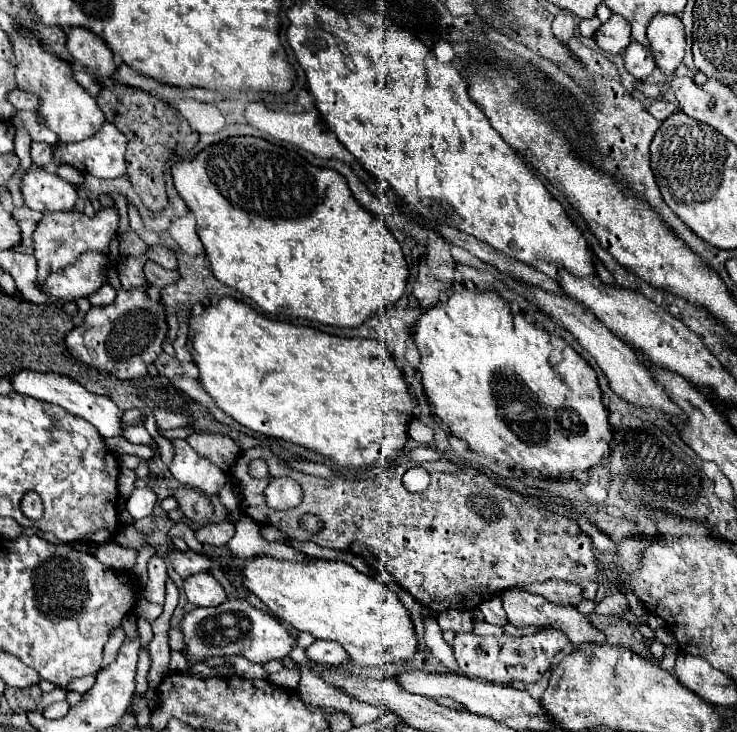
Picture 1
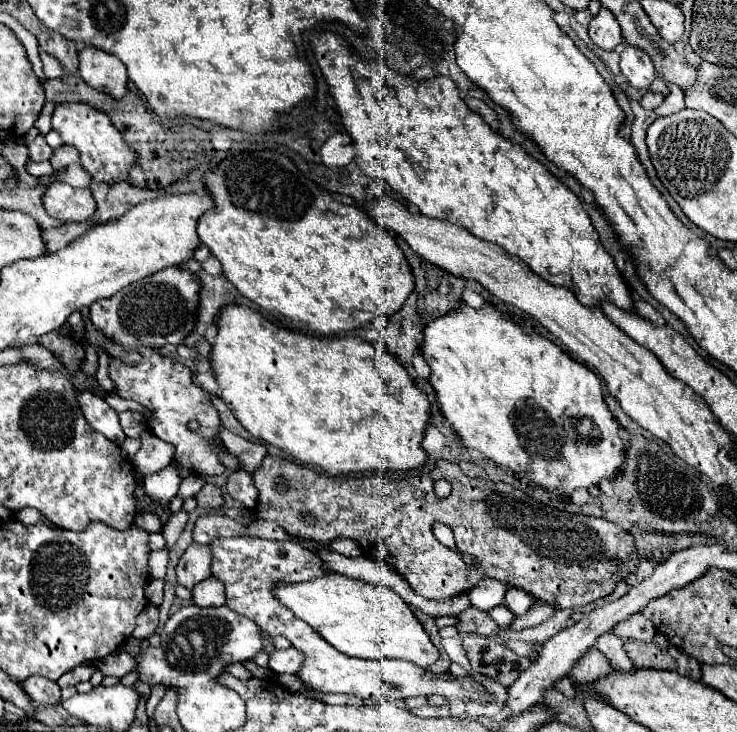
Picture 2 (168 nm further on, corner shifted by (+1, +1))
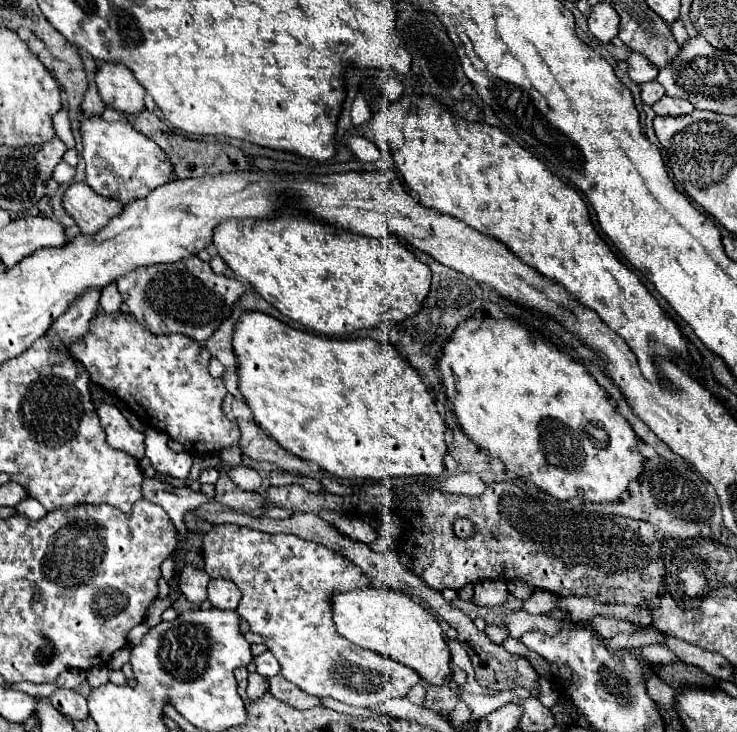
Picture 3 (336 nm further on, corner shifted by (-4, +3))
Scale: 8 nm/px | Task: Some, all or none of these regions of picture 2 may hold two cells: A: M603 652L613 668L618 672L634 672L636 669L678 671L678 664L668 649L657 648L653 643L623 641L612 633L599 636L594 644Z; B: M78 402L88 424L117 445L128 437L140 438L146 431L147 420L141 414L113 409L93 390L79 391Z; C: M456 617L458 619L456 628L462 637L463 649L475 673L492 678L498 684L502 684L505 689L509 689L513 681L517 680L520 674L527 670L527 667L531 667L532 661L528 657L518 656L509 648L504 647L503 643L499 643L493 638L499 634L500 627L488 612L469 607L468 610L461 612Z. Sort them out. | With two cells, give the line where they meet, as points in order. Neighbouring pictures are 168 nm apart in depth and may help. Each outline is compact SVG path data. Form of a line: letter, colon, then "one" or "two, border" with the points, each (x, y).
A: two, border (624, 641), (622, 648), (636, 668)
B: two, border (119, 411), (117, 415), (122, 428), (121, 431), (127, 437)
C: two, border (460, 633), (475, 632), (492, 638)

